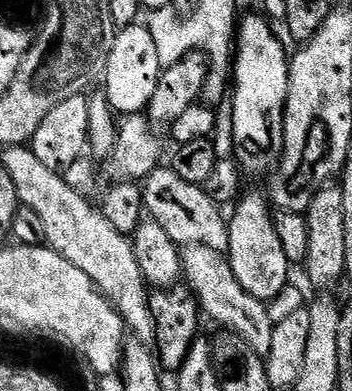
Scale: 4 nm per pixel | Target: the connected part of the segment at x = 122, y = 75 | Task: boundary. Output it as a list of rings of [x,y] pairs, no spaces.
[[[136,22],[126,28],[118,29],[113,50],[109,50],[107,71],[101,77],[112,111],[123,116],[146,113],[150,109],[151,99],[155,97],[155,91],[161,86],[163,71],[161,58],[157,58],[157,46],[153,43],[153,34],[149,34],[146,26]]]

